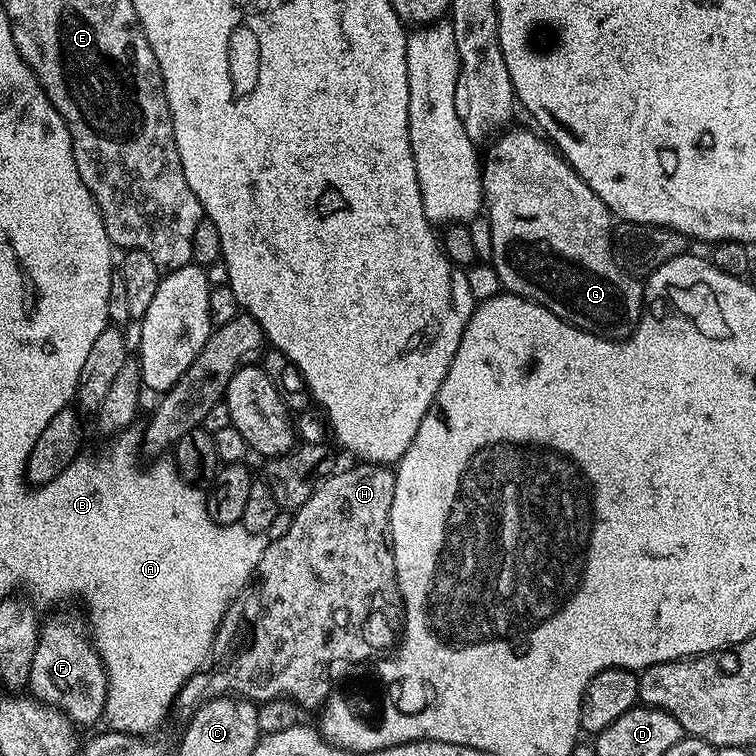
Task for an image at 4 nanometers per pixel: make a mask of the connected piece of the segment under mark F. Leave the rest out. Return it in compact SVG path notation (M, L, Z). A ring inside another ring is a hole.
M56 616L53 620L44 620L40 626L38 646L34 650L34 658L30 666L27 687L31 695L41 700L43 704L54 706L60 712L65 712L73 724L100 724L104 715L106 698L108 697L108 671L104 668L102 658L96 653L89 629L83 619L75 620L72 616Z

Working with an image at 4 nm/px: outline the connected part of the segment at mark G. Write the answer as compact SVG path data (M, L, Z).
M529 127L530 129L511 128L501 131L487 145L487 147L489 146L488 153L485 156L483 153L482 156L486 219L490 222L490 234L492 235L492 259L490 264L495 268L501 285L511 295L524 296L526 299L535 302L535 304L541 304L543 308L554 313L559 320L564 320L567 324L573 324L574 327L581 328L585 334L605 338L627 338L631 336L632 329L640 321L640 314L644 310L644 289L641 281L636 281L639 279L618 263L618 257L614 251L614 217L612 211L606 206L606 202L602 202L602 198L598 198L598 194L594 194L594 190L590 190L590 186L586 186L584 179L568 165L567 160L552 147L543 135L537 134L531 127Z

